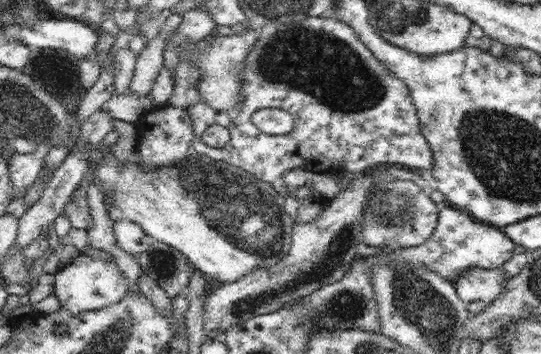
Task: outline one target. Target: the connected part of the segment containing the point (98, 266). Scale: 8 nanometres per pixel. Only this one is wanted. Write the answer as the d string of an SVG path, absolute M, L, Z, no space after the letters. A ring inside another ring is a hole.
M111 252L96 257L80 253L72 259L72 263L55 275L52 293L58 298L60 307L64 307L70 316L77 318L83 311L116 302L122 295L126 295L129 287L127 275L124 275L118 259Z

